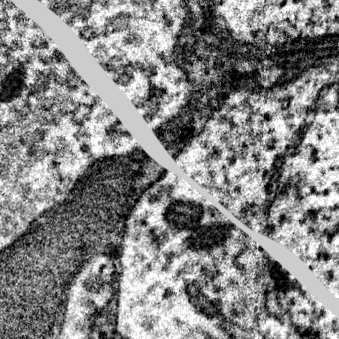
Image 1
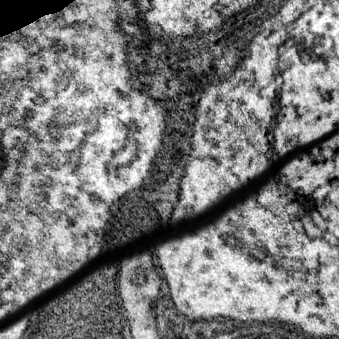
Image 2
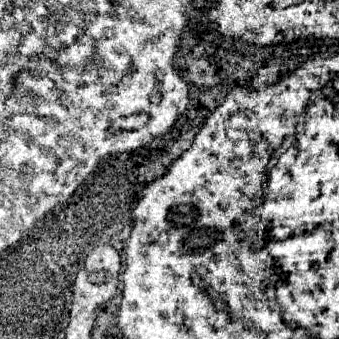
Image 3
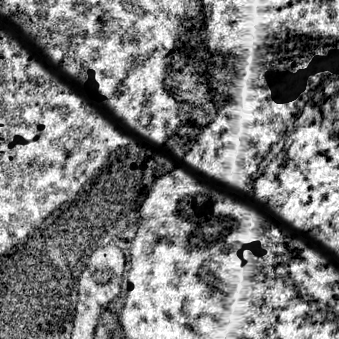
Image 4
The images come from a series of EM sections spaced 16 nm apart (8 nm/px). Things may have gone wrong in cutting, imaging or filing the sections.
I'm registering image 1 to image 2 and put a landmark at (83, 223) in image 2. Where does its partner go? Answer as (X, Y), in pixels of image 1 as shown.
(65, 168)

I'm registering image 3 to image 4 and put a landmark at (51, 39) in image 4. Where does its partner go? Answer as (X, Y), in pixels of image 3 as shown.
(66, 15)

